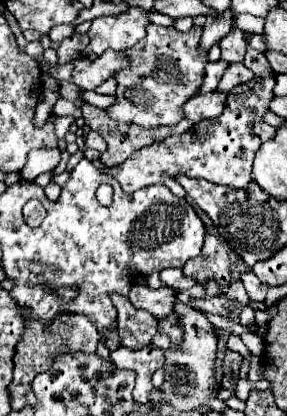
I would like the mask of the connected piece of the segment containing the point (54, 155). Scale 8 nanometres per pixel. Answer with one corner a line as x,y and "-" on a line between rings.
49,148
49,150
31,150
27,154
27,164
19,172
23,180
35,180
43,172
51,172
61,160
61,150
59,148

